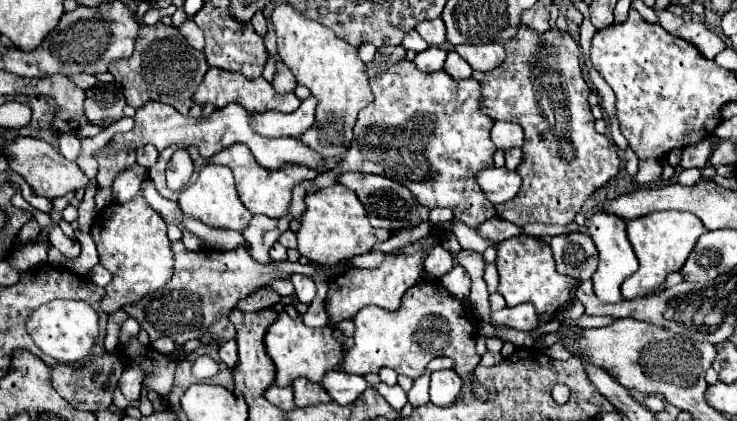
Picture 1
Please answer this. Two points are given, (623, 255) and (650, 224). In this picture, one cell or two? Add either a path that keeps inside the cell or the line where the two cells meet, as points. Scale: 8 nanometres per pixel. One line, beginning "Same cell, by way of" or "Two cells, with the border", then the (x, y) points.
Two cells, with the border (624, 300), (620, 290), (621, 285), (627, 277), (636, 273), (638, 269), (637, 256), (626, 234), (626, 222)

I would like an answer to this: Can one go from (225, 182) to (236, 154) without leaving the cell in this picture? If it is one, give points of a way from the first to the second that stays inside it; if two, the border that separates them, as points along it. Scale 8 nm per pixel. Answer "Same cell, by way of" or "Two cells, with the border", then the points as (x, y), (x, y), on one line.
Two cells, with the border (209, 160), (211, 163), (226, 165), (231, 169), (235, 176), (237, 193), (239, 193), (242, 204), (254, 216)

